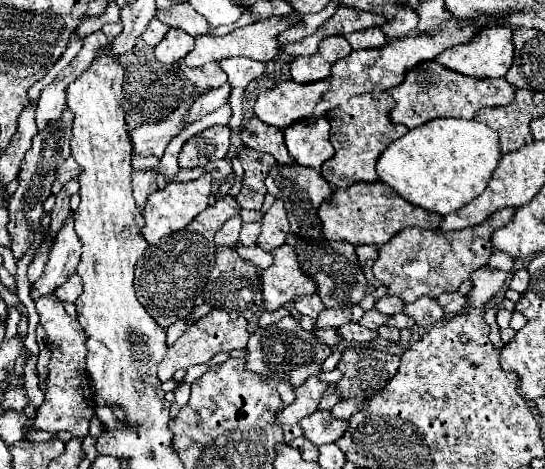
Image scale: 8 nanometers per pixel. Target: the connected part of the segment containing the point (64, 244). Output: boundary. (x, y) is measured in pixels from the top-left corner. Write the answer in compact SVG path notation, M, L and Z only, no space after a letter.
M70 211L62 231L58 231L58 239L56 239L52 255L46 263L46 269L44 269L42 277L34 283L32 299L38 299L44 293L52 293L70 275L74 275L80 255L82 255L82 243L78 241L78 235L74 231L74 211Z

